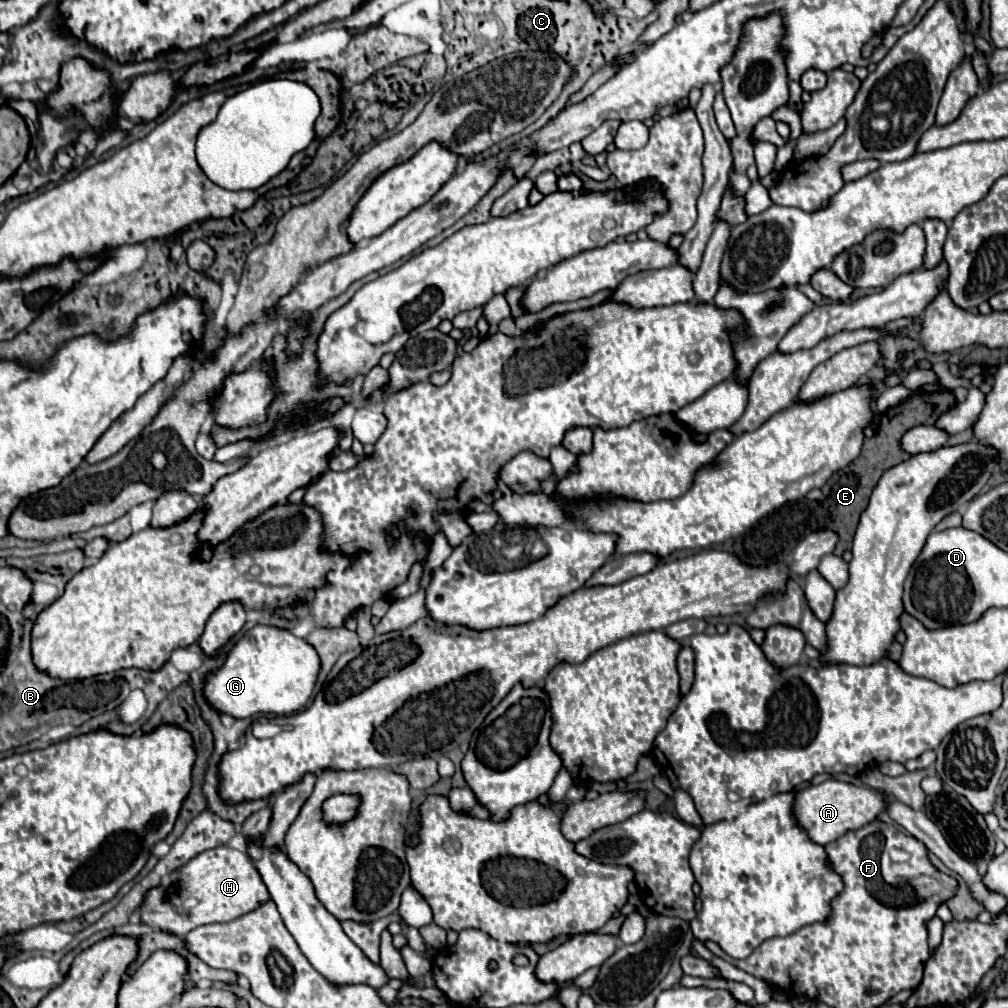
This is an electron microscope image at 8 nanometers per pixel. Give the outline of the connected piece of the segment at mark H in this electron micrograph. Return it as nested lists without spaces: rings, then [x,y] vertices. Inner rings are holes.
[[[229,846],[213,848],[209,852],[195,856],[193,860],[189,860],[189,864],[183,864],[175,872],[173,884],[173,892],[169,892],[169,886],[159,884],[157,888],[151,888],[145,894],[139,906],[141,924],[159,928],[167,934],[185,936],[187,932],[203,924],[231,922],[255,910],[261,902],[269,900],[269,892],[247,854],[233,850]]]

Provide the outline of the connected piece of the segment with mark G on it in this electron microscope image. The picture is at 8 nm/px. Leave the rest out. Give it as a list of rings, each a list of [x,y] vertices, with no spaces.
[[[255,626],[233,644],[223,666],[207,676],[203,696],[213,710],[233,718],[249,718],[253,714],[285,716],[301,710],[309,702],[319,668],[319,656],[305,640],[281,628]]]

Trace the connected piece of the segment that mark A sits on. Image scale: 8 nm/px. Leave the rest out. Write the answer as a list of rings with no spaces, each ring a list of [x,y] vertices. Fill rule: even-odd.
[[[827,780],[817,786],[807,786],[795,792],[793,816],[799,828],[805,828],[809,840],[815,844],[829,844],[849,830],[857,830],[877,818],[885,810],[885,794],[871,790],[867,786],[853,786],[839,780]]]

